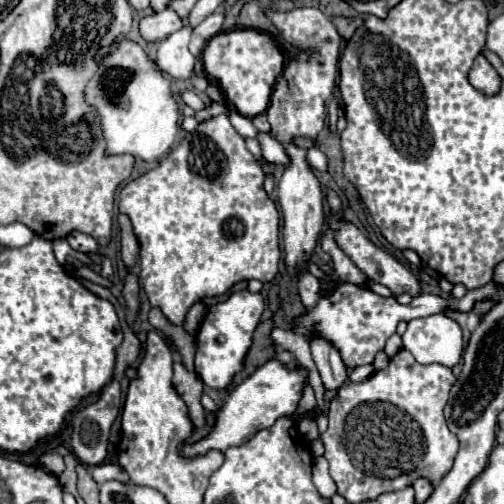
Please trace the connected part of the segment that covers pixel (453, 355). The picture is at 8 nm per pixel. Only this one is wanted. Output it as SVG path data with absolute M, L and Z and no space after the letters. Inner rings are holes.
M444 313L408 321L408 329L402 339L404 349L408 349L422 365L440 363L446 367L454 367L462 359L462 329Z

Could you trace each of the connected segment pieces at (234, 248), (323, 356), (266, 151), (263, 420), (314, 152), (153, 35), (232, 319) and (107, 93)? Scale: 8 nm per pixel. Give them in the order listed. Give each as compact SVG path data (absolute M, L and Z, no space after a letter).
M218 115L218 117L202 121L154 169L150 169L148 173L140 175L138 179L134 179L134 181L130 181L130 183L126 183L122 187L120 197L118 197L118 209L120 209L120 213L126 213L130 217L134 233L136 233L138 243L140 243L140 281L142 281L142 287L144 287L148 299L150 299L150 305L160 307L164 317L172 325L182 325L184 323L186 313L192 307L192 303L196 303L196 301L200 301L204 297L222 295L234 283L238 283L242 279L246 279L246 281L248 279L258 279L258 281L266 283L266 281L272 281L276 277L278 263L280 263L280 247L278 247L278 221L280 221L280 215L276 211L274 201L262 189L262 183L264 183L264 173L262 173L258 161L254 159L254 155L246 149L244 139L236 133L236 129L232 127L232 123L230 123L230 119L226 115Z
M312 339L310 343L312 359L318 367L318 373L322 377L326 391L338 391L348 383L346 367L338 355L338 351L324 339Z
M272 137L268 139L262 139L260 141L260 147L262 147L262 155L264 159L273 165L283 165L289 164L290 159L286 154L285 148Z
M270 359L266 365L256 369L248 379L244 379L238 387L234 387L224 403L216 411L216 423L210 429L210 433L194 443L186 443L182 447L182 455L186 459L206 455L208 451L220 451L224 453L228 447L246 443L256 431L264 427L272 427L272 423L280 417L292 417L298 401L302 397L302 383L308 379L308 373L298 367L296 371L288 371L280 361Z
M316 147L309 149L307 153L307 160L314 169L326 171L326 157L324 157L324 153L322 153L320 149L316 149Z
M166 7L160 13L152 13L140 19L140 35L146 41L162 41L166 39L170 33L182 29L182 19L178 17L178 13L172 7Z
M248 289L236 291L226 301L208 307L208 313L196 333L196 373L208 387L224 389L232 381L234 373L242 369L244 355L252 345L252 333L260 323L262 311L262 295L250 293Z
M122 39L114 53L106 55L98 73L86 85L86 101L96 105L106 137L106 153L130 153L144 161L154 161L166 155L178 133L178 103L170 91L170 79L160 73L144 49L128 39Z

